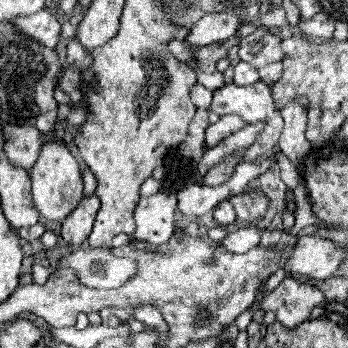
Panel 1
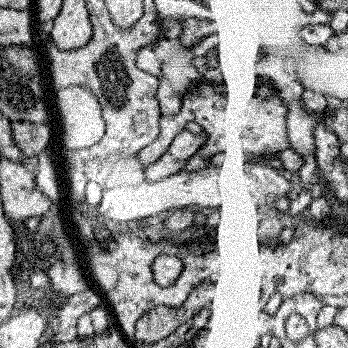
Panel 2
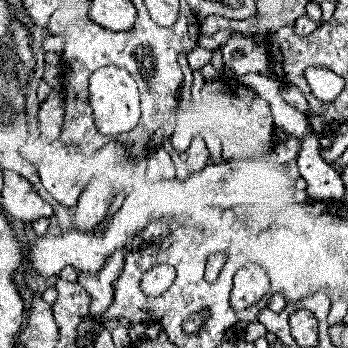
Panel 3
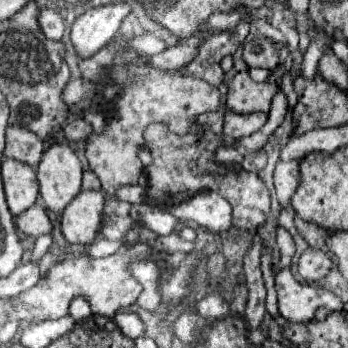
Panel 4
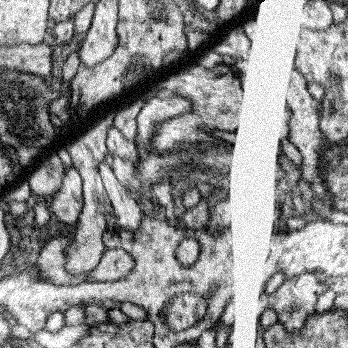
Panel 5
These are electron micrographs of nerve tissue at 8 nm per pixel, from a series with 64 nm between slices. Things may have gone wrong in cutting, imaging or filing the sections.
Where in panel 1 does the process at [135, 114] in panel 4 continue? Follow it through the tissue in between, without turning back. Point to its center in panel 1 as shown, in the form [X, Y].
[143, 106]

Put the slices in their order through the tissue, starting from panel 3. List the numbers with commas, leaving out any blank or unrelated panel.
3, 2, 5, 1, 4

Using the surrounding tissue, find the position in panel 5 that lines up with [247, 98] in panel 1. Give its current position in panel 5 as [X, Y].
[211, 80]

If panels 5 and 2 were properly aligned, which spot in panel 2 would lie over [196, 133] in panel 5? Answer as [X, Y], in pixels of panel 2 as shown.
[214, 164]

